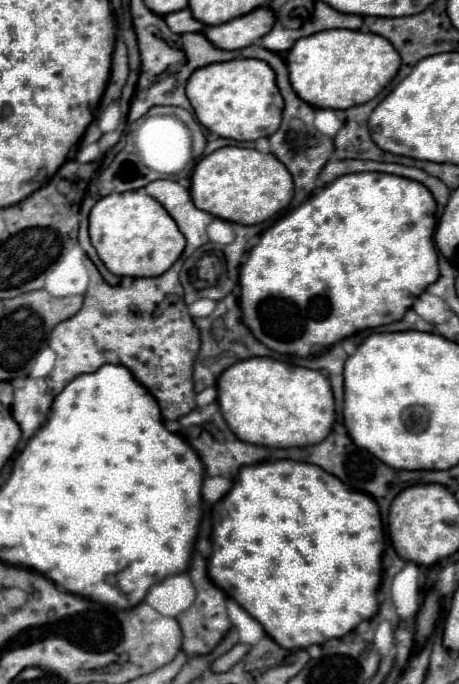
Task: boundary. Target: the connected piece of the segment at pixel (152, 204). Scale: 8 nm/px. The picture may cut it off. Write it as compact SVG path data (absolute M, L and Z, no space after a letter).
M145 190L113 192L101 198L89 214L89 236L99 258L115 276L161 276L185 248L185 236L175 220Z

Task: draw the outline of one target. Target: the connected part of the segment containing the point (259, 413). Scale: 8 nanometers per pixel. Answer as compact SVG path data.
M255 356L221 372L217 392L225 422L239 440L249 444L269 448L311 446L325 440L333 428L333 392L327 376L319 370L291 366L269 356Z

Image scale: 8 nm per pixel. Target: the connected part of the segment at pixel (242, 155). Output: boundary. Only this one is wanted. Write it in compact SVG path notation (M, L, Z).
M225 146L201 158L191 176L191 196L199 210L237 224L261 224L293 198L293 178L273 156L253 148Z

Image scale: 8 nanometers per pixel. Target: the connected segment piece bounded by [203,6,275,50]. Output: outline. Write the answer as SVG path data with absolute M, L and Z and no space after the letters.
M261 6L245 16L233 18L219 26L207 26L205 38L219 50L241 50L261 40L273 28L275 16L267 6Z

